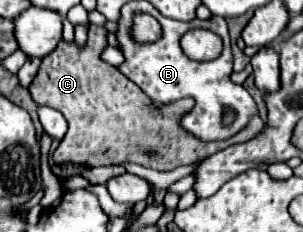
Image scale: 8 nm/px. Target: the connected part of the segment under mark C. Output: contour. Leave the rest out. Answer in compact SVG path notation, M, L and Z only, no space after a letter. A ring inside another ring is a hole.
M89 26L89 40L83 48L77 48L75 42L59 42L53 54L45 56L37 76L33 78L29 92L39 106L51 106L59 110L67 122L69 130L59 142L53 160L55 162L75 162L83 166L109 166L121 162L135 162L153 170L173 170L177 166L195 164L201 158L207 158L225 146L233 146L257 136L263 130L263 120L253 116L249 124L235 136L227 140L203 142L189 134L181 126L181 118L193 110L193 100L183 98L171 102L171 106L153 106L147 94L129 78L125 78L115 66L101 60L105 48L107 30L103 26ZM93 64L95 64L95 106L93 106ZM153 150L153 156L147 152Z

